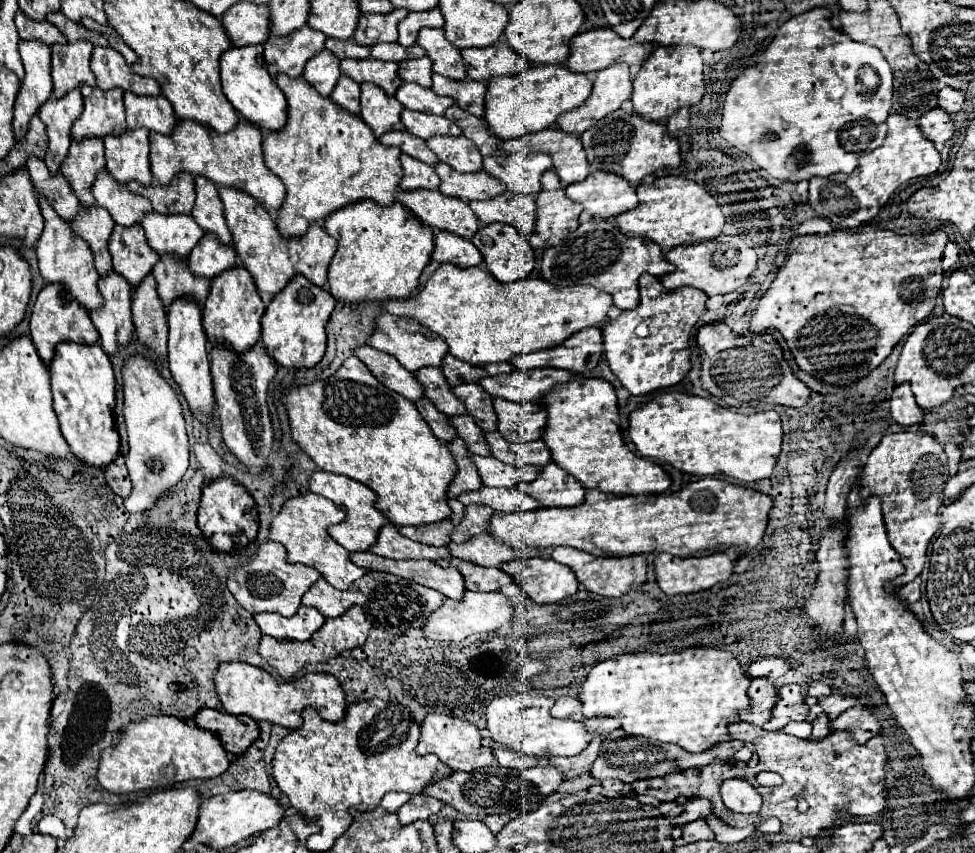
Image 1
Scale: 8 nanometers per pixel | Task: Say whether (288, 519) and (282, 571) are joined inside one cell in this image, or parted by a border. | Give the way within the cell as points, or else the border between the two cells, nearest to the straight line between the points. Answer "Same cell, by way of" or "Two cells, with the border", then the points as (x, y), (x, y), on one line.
Two cells, with the border (268, 541), (277, 542), (279, 545), (284, 546), (287, 552), (287, 561), (290, 564), (303, 564), (304, 566), (315, 568), (320, 573), (320, 577)

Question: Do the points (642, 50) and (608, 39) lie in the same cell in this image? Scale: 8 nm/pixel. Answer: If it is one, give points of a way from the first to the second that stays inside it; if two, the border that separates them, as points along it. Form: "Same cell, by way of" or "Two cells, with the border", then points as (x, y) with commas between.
Same cell, by way of (623, 51)

